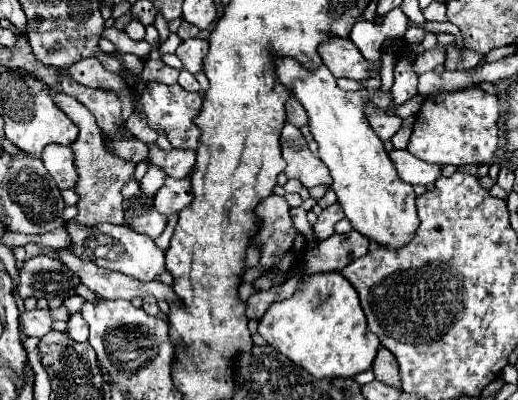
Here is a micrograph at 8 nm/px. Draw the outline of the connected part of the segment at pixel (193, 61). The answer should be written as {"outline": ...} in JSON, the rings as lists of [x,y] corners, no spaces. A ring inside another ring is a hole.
{"outline":[[[190,38],[190,40],[182,40],[182,44],[178,46],[182,52],[178,54],[176,50],[176,56],[182,60],[184,68],[192,74],[198,74],[202,72],[202,60],[208,52],[208,40],[202,40],[202,38]]]}

